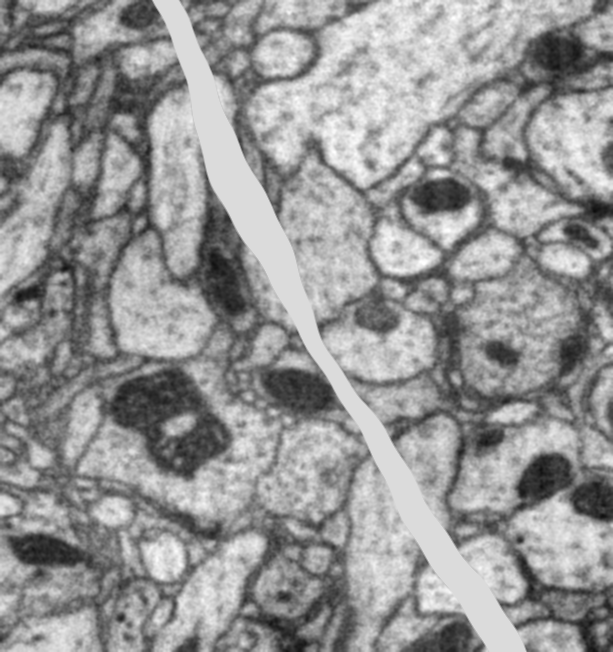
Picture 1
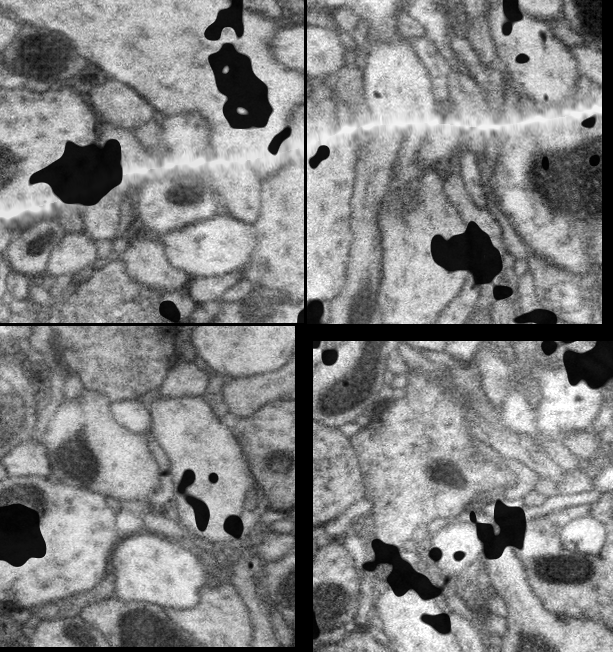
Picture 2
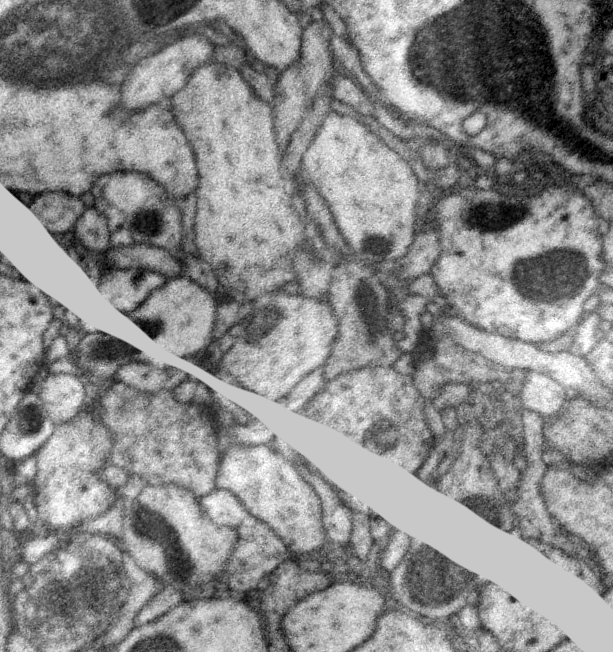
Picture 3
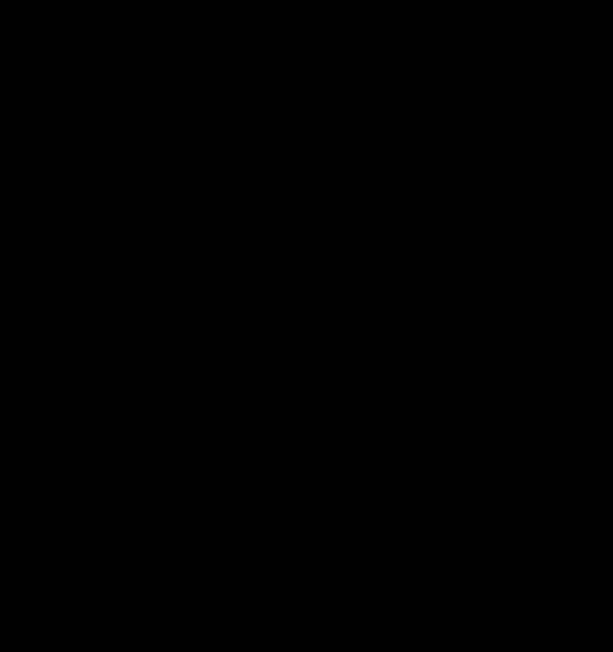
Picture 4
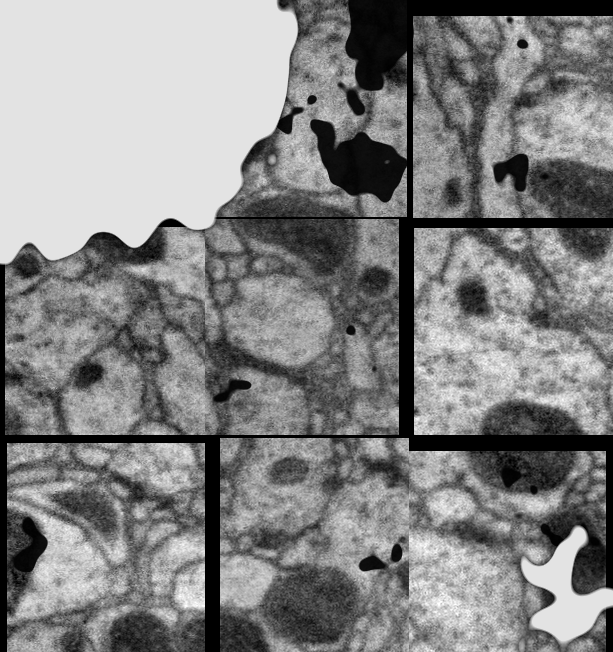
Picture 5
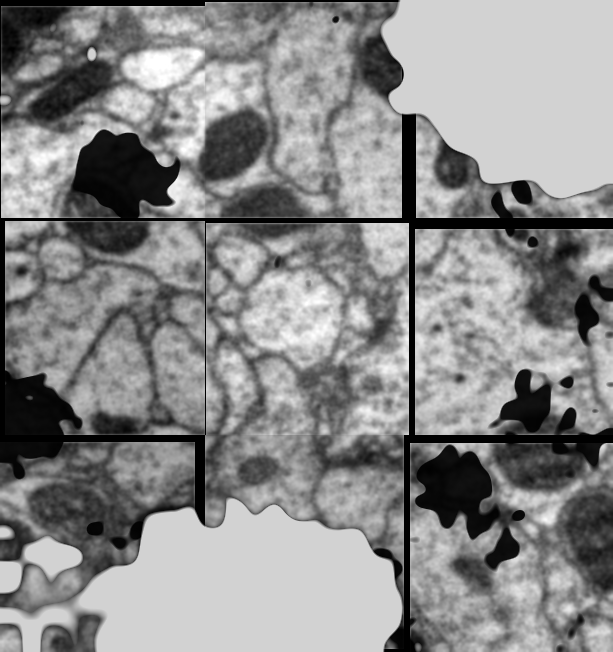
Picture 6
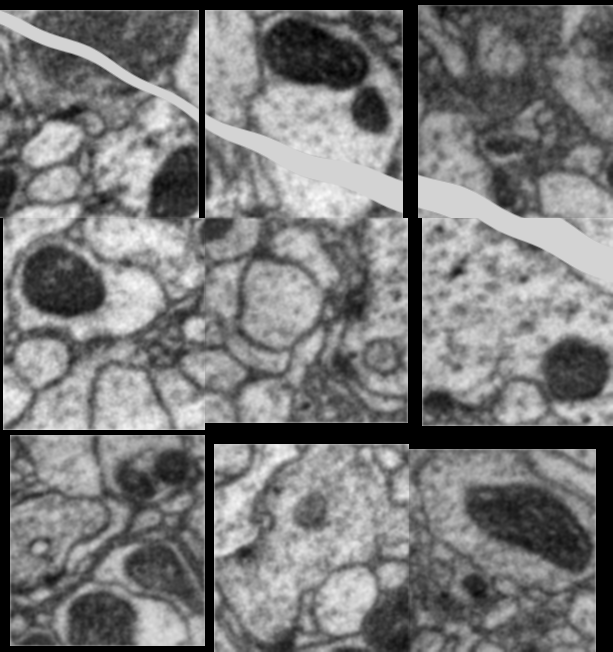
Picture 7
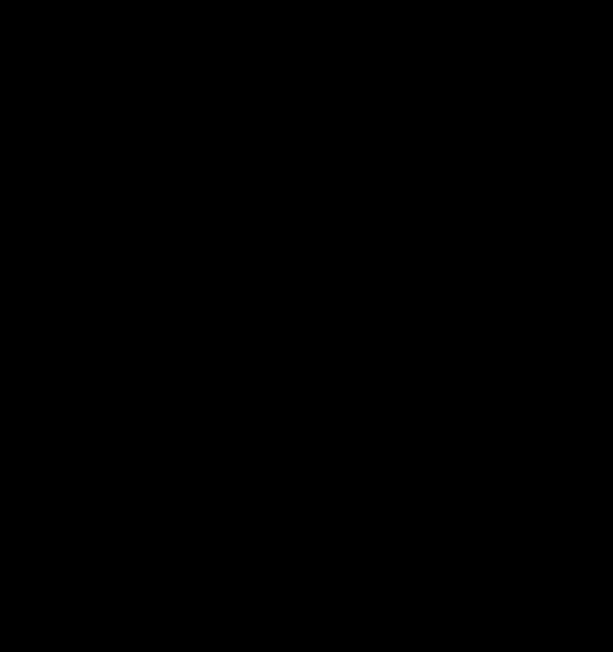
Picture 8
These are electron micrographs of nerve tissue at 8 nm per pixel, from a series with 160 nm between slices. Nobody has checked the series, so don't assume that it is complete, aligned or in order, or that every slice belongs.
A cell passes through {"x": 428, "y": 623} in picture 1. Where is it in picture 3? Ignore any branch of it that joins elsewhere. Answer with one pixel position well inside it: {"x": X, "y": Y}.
{"x": 403, "y": 648}

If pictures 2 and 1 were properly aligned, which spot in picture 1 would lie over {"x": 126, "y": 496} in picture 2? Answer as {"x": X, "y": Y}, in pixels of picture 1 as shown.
{"x": 497, "y": 496}

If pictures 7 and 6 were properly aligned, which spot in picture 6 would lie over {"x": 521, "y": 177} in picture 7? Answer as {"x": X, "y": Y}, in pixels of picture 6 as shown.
{"x": 544, "y": 277}

